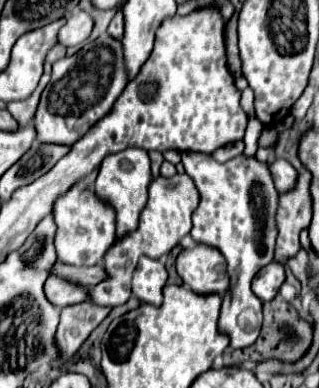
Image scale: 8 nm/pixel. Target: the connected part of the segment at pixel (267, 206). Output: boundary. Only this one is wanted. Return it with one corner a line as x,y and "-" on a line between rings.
181,153
181,163
199,191
199,207
193,211
191,237
195,243
203,243
221,251
231,277
231,289
221,303
219,329
229,337
231,349
249,347
259,337
263,321
261,301
251,291
251,281
261,267
273,261
277,237
277,189
271,179
269,165
245,155
239,155
227,163
217,163
205,153

